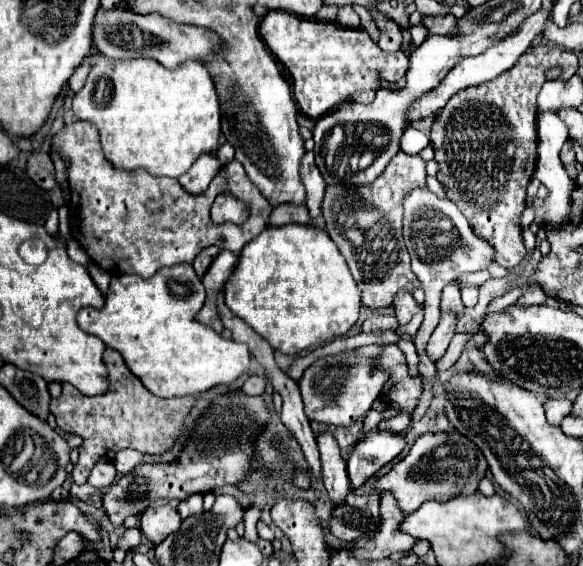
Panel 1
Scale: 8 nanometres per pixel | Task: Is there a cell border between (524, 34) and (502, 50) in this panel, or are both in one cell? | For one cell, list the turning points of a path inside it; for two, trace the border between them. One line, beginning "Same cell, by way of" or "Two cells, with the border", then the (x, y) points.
Same cell, by way of (514, 47)

